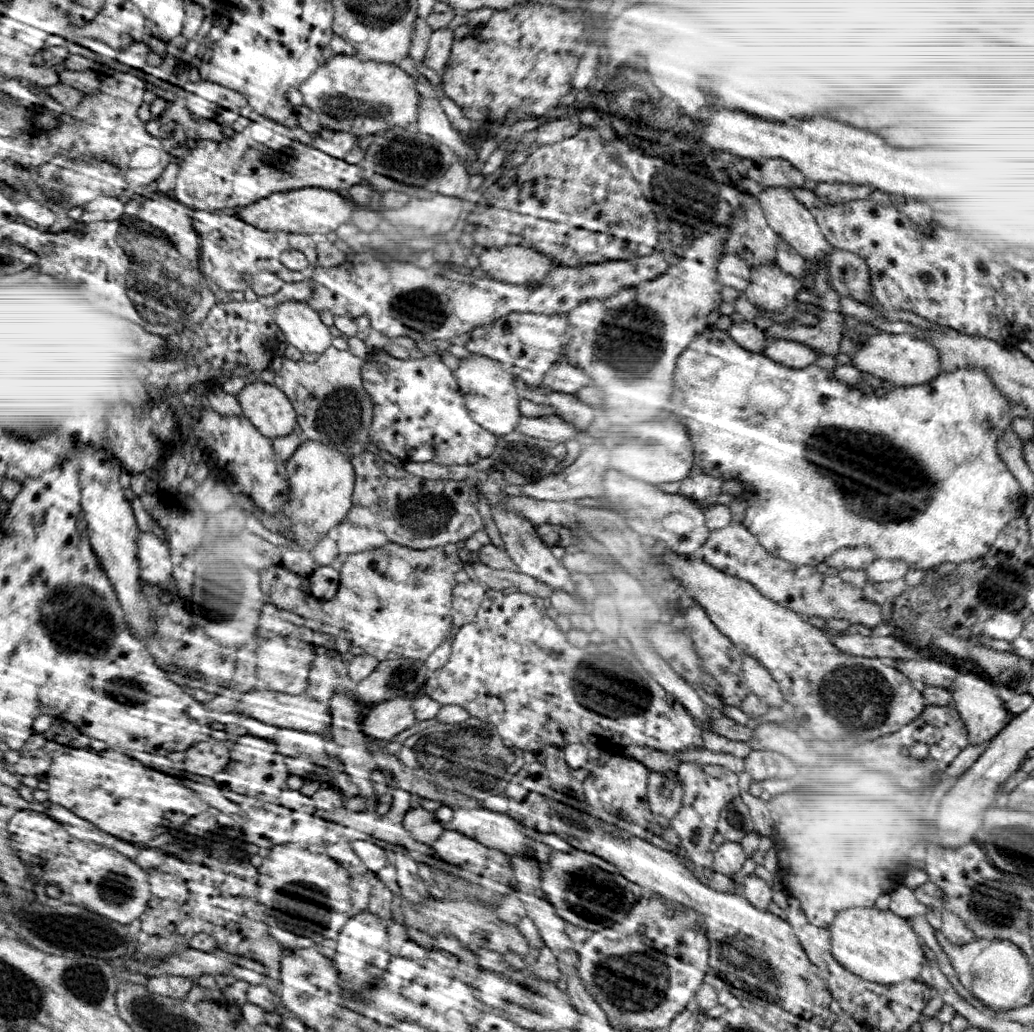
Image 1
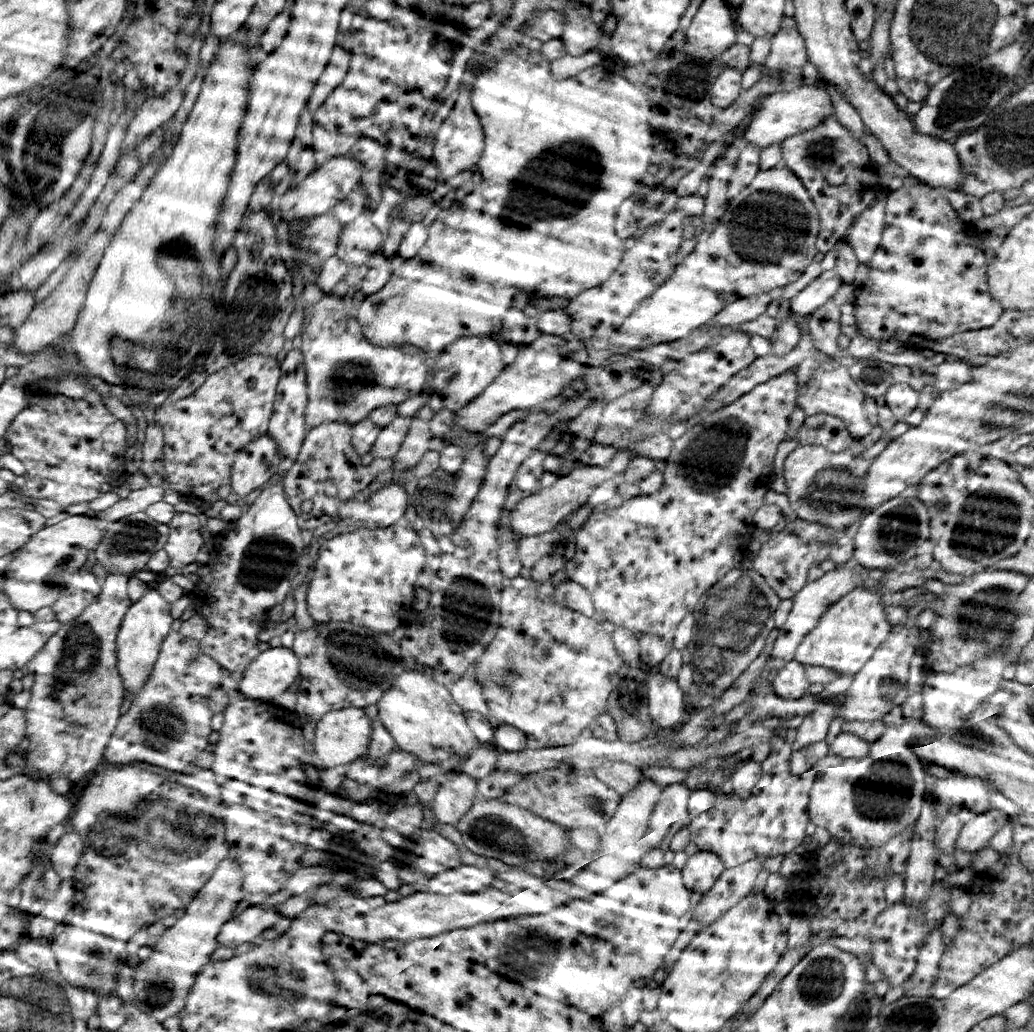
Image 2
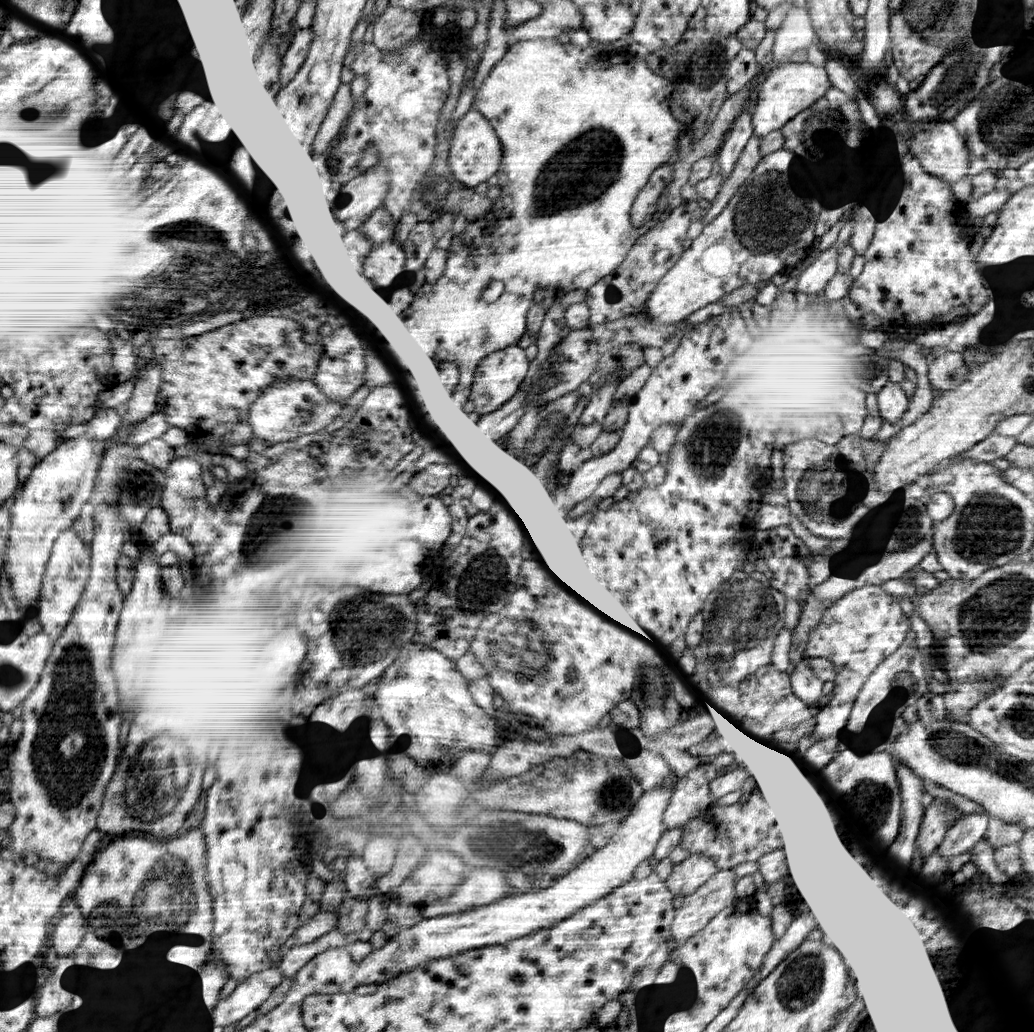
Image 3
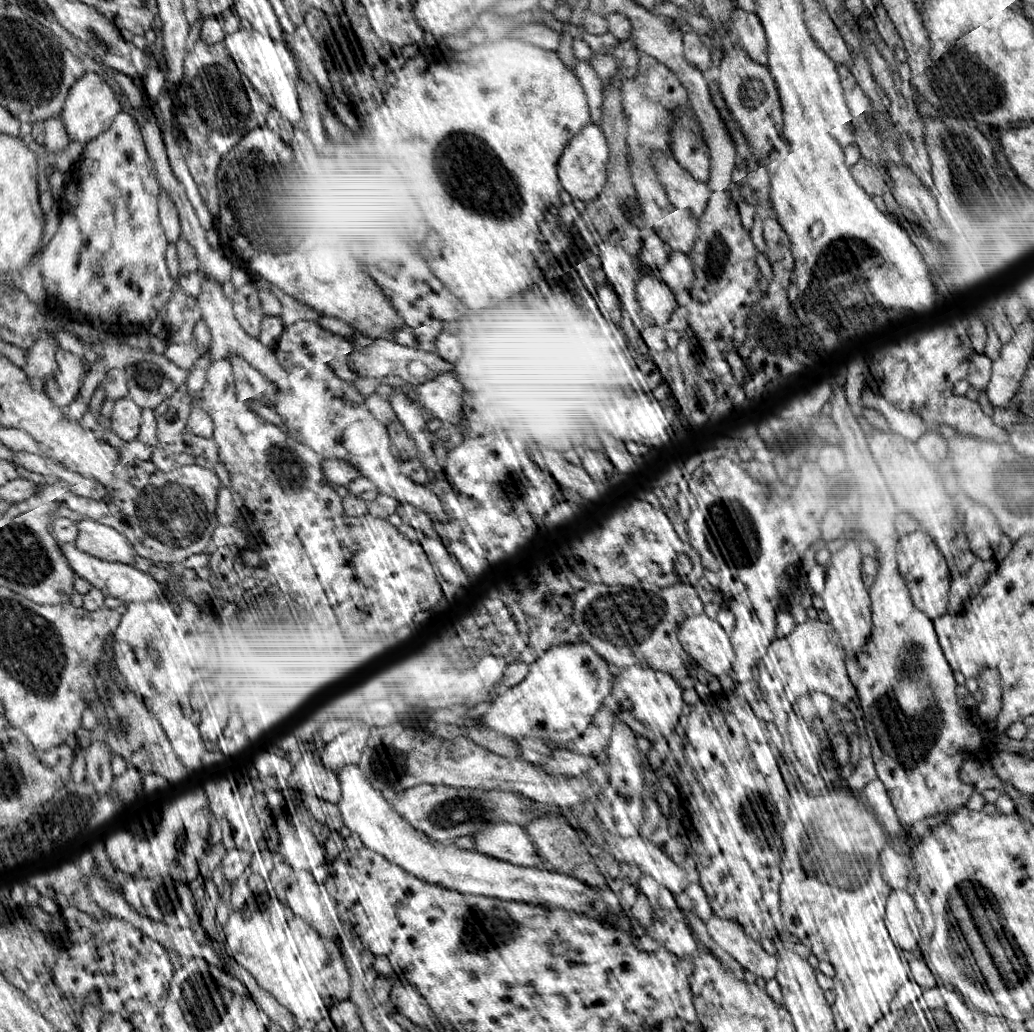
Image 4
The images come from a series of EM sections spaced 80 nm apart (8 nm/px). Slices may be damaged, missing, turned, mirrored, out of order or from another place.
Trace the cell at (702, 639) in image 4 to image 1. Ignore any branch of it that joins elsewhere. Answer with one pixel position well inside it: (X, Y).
(300, 326)

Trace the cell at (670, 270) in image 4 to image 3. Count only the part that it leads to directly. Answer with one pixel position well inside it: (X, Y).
(355, 248)

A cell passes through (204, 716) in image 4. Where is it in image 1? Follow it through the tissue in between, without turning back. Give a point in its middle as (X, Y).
(425, 828)

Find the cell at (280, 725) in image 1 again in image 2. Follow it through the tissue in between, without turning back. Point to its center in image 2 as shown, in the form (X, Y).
(264, 1000)

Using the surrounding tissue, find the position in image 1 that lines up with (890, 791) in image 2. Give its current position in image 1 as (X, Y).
(302, 918)

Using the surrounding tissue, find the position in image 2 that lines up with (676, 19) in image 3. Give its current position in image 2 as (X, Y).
(655, 35)

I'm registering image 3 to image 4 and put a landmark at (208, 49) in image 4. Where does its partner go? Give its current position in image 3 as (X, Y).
(839, 87)

